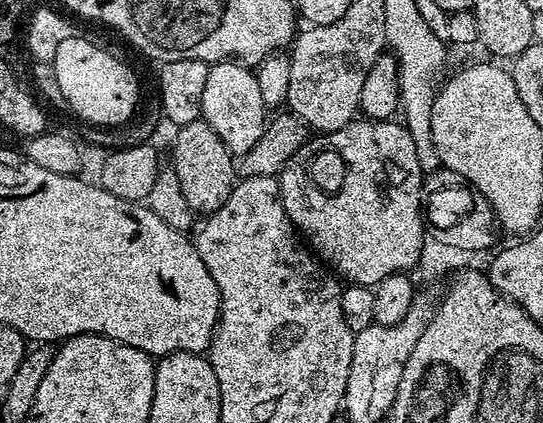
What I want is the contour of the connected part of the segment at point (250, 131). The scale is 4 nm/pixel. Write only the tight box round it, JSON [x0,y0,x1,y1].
[200,60,266,156]

